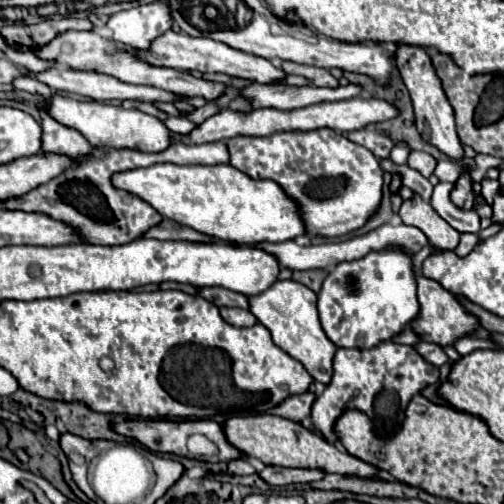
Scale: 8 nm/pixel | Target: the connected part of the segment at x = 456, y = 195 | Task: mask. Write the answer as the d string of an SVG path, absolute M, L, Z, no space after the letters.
M469 173L463 175L457 183L455 183L455 189L451 191L451 201L457 205L457 207L463 207L463 209L471 209L473 207L473 191L471 191L471 179L469 179Z

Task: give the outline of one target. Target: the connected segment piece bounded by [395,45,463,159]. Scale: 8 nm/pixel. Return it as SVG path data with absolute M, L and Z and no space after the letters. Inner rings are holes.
M397 45L395 63L397 63L397 69L403 77L405 87L411 93L413 107L415 107L415 125L417 125L421 137L427 143L433 143L435 147L439 147L445 155L459 159L463 155L463 149L461 149L461 141L459 141L457 131L455 131L453 107L449 105L449 99L445 97L441 79L437 77L437 71L433 69L433 61L431 61L427 49L417 47L417 45Z

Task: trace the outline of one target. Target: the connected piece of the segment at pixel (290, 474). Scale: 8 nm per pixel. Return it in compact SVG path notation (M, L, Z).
M265 467L259 473L269 485L289 485L289 483L311 483L323 479L321 469L277 469L277 467Z

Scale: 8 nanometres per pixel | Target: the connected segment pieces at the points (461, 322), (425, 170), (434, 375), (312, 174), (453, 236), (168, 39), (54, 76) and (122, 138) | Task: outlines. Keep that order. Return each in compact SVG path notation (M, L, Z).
M423 275L417 277L417 297L419 297L421 311L419 311L419 317L411 323L411 327L417 331L417 335L423 341L447 347L447 345L453 345L457 339L471 335L479 327L479 317L469 313L465 305L457 299L457 295L449 293L433 279L427 279Z
M411 151L407 163L409 163L409 167L417 169L423 177L431 177L433 169L437 167L437 159L429 153L423 153L423 151Z
M385 341L373 349L337 349L333 359L331 383L311 407L313 427L327 441L337 441L337 417L355 407L359 411L365 411L373 419L379 437L393 437L393 433L397 433L397 429L401 429L405 421L405 409L411 397L437 383L439 377L439 369L435 365L429 365L429 361L425 361L411 345Z
M315 129L315 131L305 131L305 133L303 131L299 131L299 133L287 133L285 131L285 133L275 133L271 137L233 137L233 139L227 141L227 149L229 149L229 155L231 155L229 165L233 165L235 169L243 171L245 175L249 175L253 179L271 179L271 181L275 181L287 193L287 197L291 197L297 203L307 235L321 235L321 237L331 239L331 237L341 237L341 235L347 235L351 231L357 231L377 213L377 209L381 205L381 199L383 199L383 169L379 169L379 163L377 163L375 155L369 149L365 149L357 143L351 143L349 139L335 133L333 129Z
M417 193L411 199L403 201L399 209L399 217L403 219L405 225L419 227L429 237L429 243L437 251L455 249L459 243L459 233L447 221L441 221L441 217L433 213L429 201L423 201Z
M167 31L161 37L157 37L147 53L141 53L141 59L145 59L151 65L161 67L173 67L179 71L199 71L199 73L225 73L229 77L243 77L257 83L273 83L275 79L283 79L283 69L277 69L269 59L241 53L229 45L221 45L209 37L191 37L185 33Z
M57 65L53 69L45 69L45 73L29 73L31 77L37 77L37 81L49 85L53 91L57 89L63 89L63 91L73 91L73 93L79 93L79 95L87 95L87 97L93 97L97 101L105 101L105 99L141 99L141 101L177 101L181 97L177 97L175 93L169 93L169 91L163 91L163 89L157 89L157 87L149 87L149 85L129 85L129 83L123 83L111 75L101 75L101 73L95 73L95 71L73 71L69 67L63 67L63 65Z
M53 95L49 115L61 125L77 129L79 133L87 137L91 145L97 145L97 147L115 147L115 149L127 147L127 149L141 149L141 151L163 151L171 143L169 129L157 117L151 117L137 109L111 107L103 103L87 103L87 101L75 101L75 99Z

